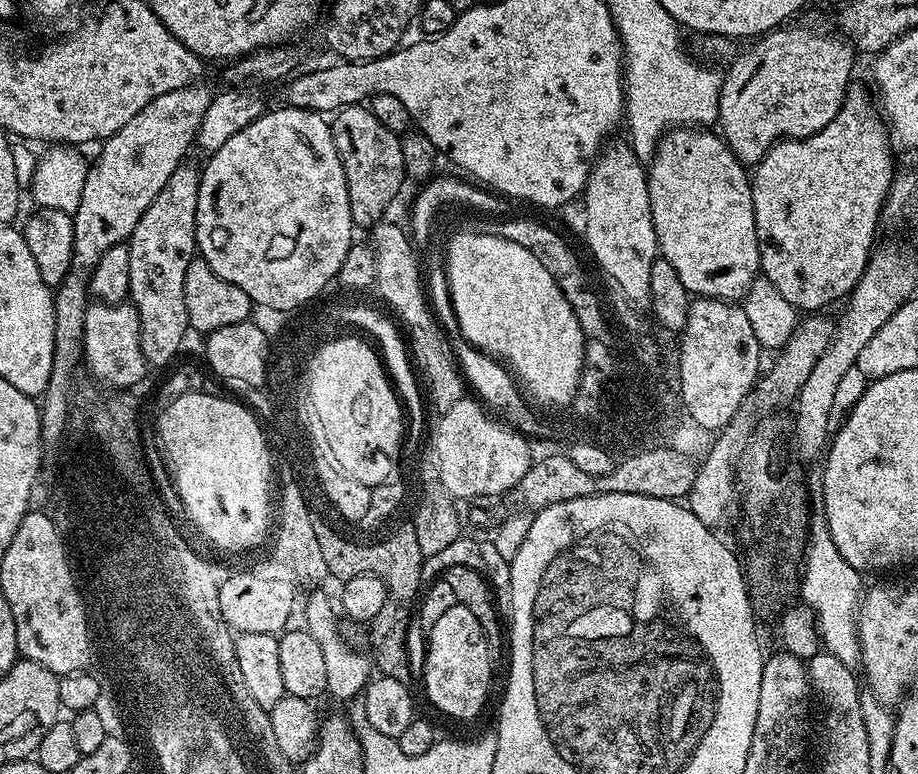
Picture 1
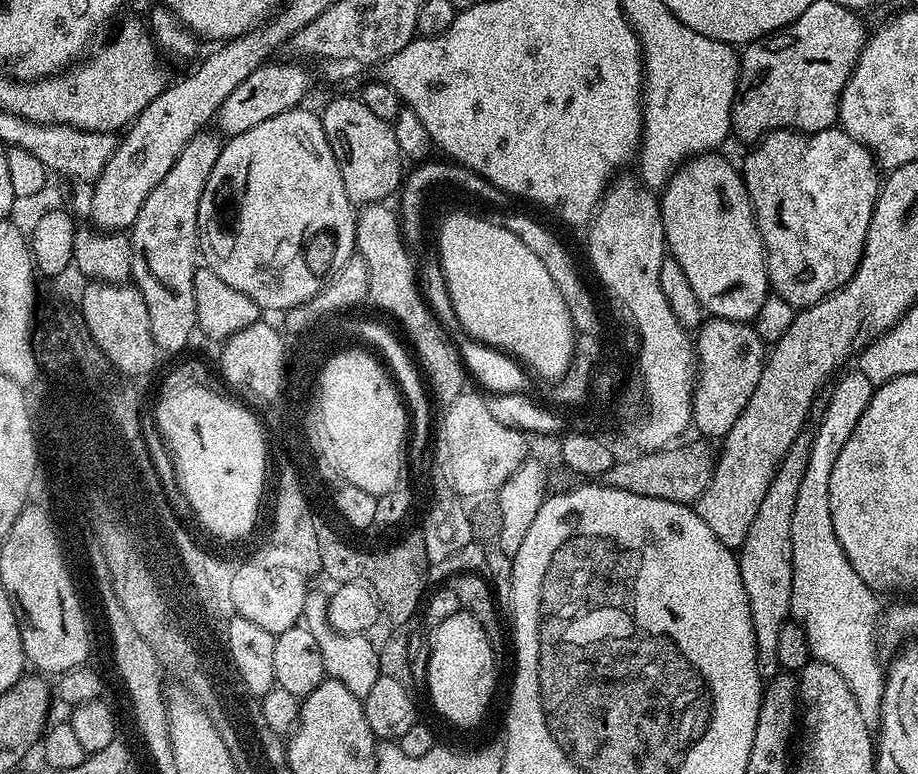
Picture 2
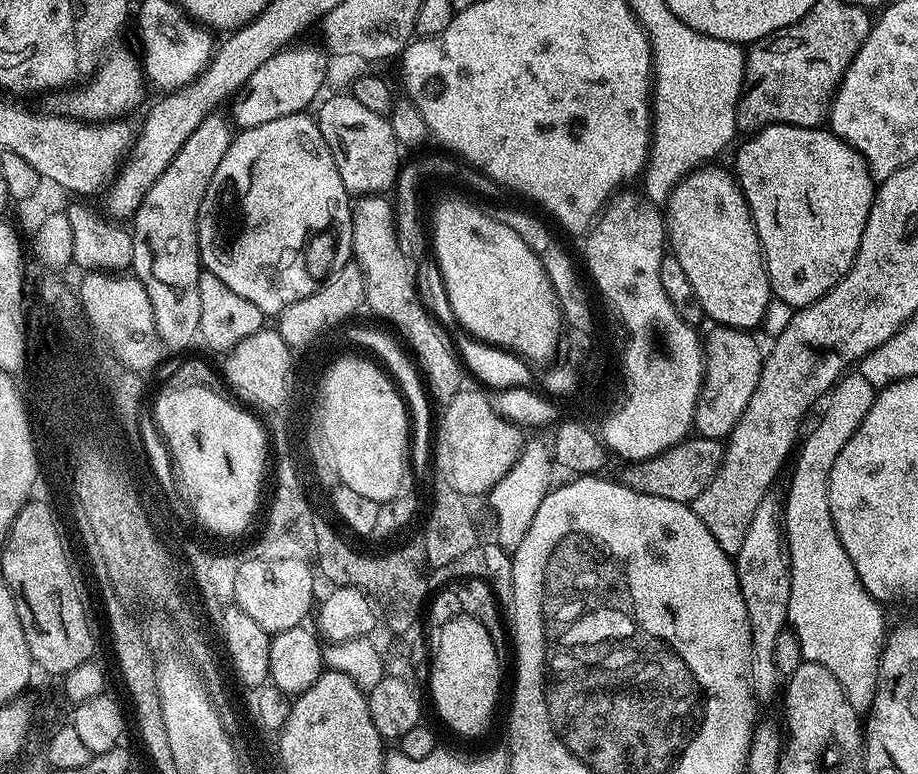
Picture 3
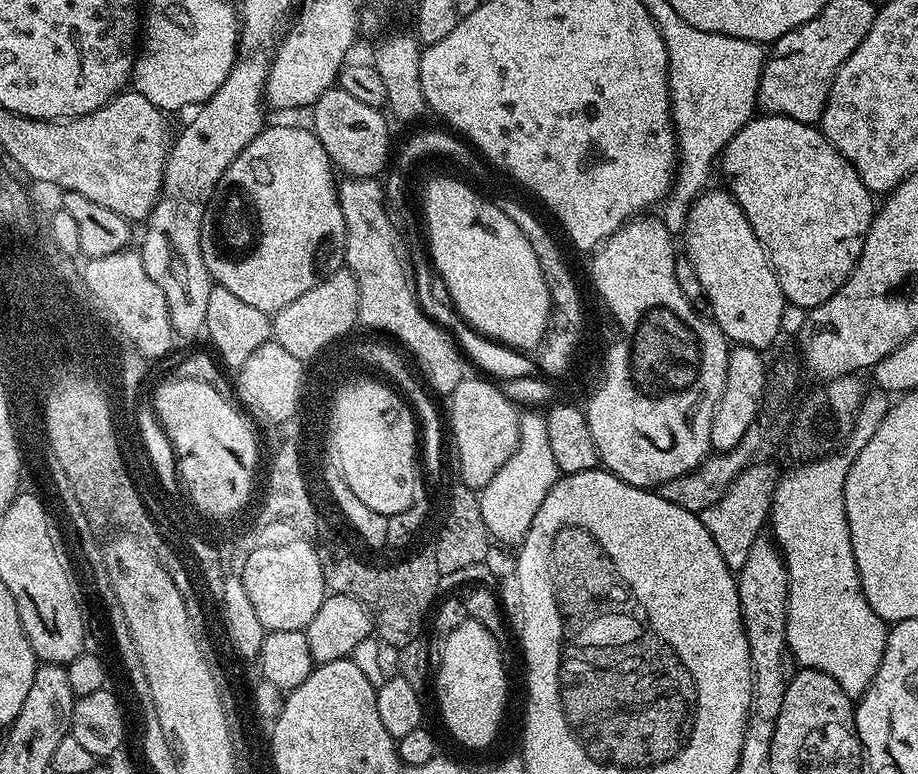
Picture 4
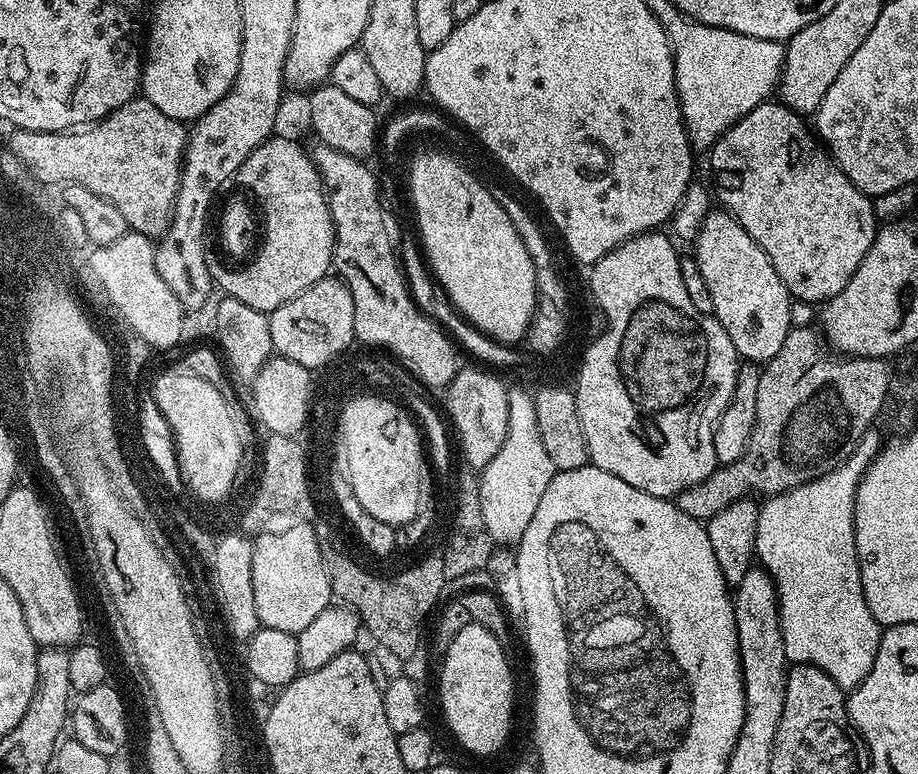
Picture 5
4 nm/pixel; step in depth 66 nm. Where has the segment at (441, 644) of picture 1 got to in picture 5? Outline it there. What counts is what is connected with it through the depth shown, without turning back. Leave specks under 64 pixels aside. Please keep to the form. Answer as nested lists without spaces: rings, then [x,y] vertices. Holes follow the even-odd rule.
[[[467,624],[454,637],[454,642],[442,653],[444,665],[440,668],[440,708],[452,736],[468,752],[476,756],[492,756],[508,740],[512,732],[512,668],[508,665],[509,653],[486,630],[477,624]]]

